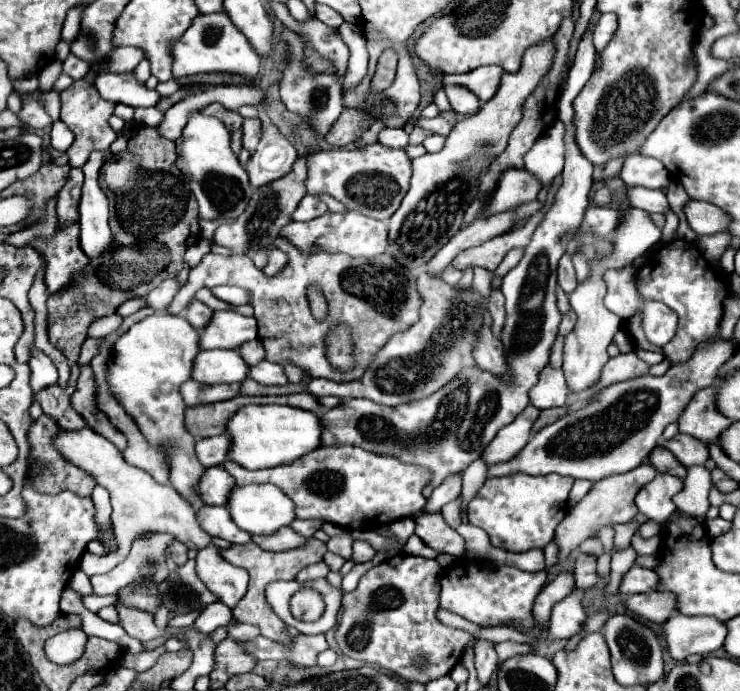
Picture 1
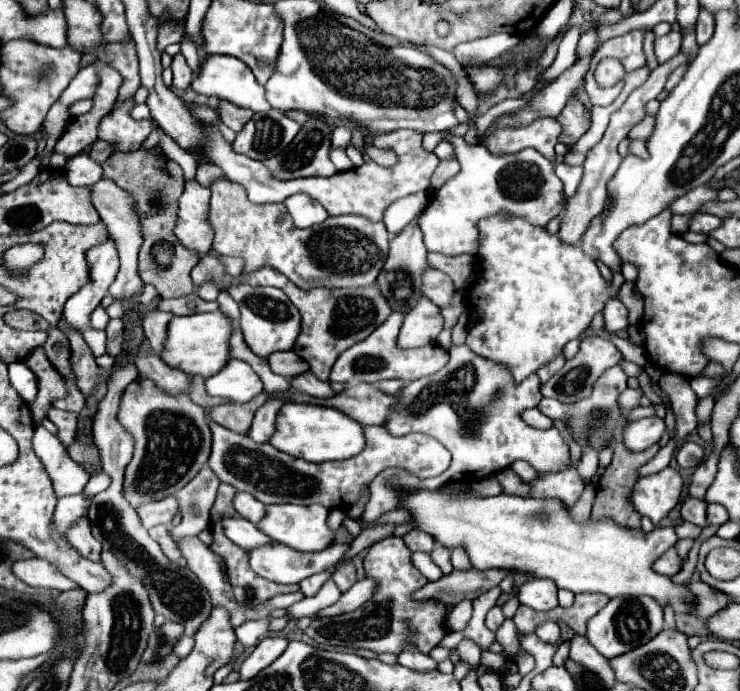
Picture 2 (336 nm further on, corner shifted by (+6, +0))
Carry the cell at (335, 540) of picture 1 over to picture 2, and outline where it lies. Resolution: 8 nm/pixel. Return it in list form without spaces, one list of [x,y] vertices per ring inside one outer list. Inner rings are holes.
[[[328,570],[318,572],[318,574],[312,574],[310,578],[306,578],[306,580],[300,582],[300,590],[304,592],[304,596],[314,596],[328,578],[330,578],[330,572]]]

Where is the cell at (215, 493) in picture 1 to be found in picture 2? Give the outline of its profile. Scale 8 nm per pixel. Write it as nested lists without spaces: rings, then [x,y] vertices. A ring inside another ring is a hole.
[[[240,492],[240,494],[236,494],[234,496],[234,510],[242,516],[242,518],[246,518],[246,520],[250,520],[250,522],[258,522],[258,518],[262,518],[262,514],[264,514],[264,504],[262,502],[258,502],[258,500],[254,500],[250,494],[246,494],[246,492]]]

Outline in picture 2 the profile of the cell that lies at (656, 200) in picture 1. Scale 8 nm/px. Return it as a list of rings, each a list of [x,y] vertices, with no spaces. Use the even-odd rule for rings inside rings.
[[[696,212],[690,216],[690,230],[692,232],[702,232],[708,234],[710,230],[720,226],[720,218],[714,214],[704,214],[704,212]]]

